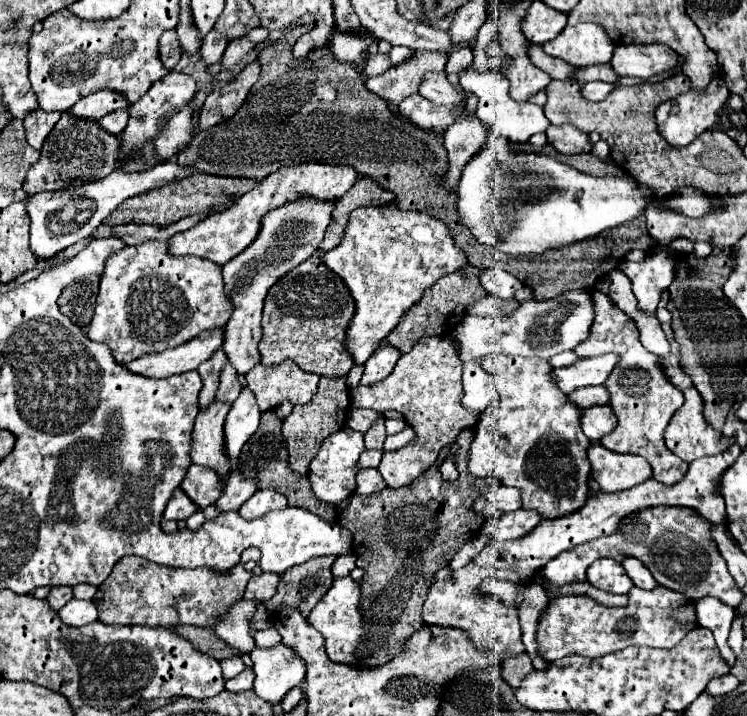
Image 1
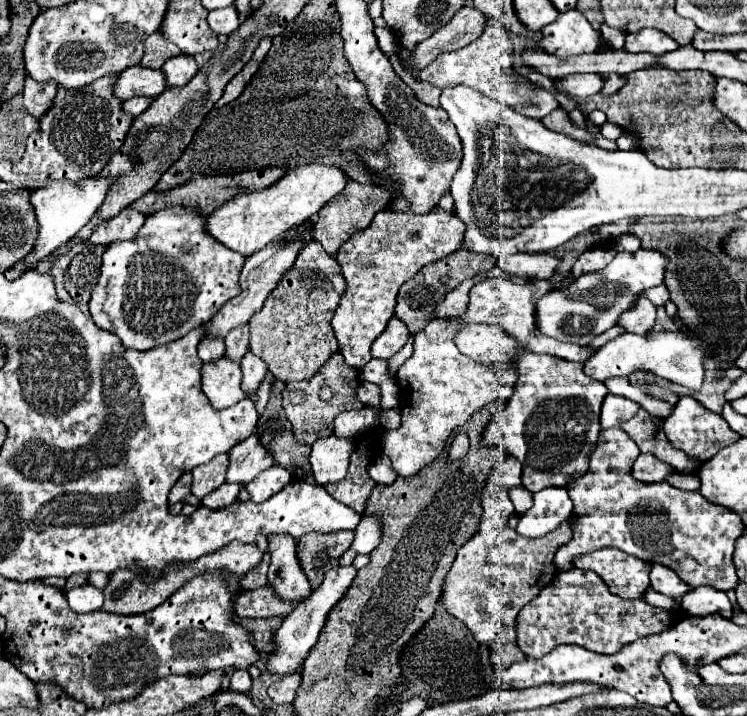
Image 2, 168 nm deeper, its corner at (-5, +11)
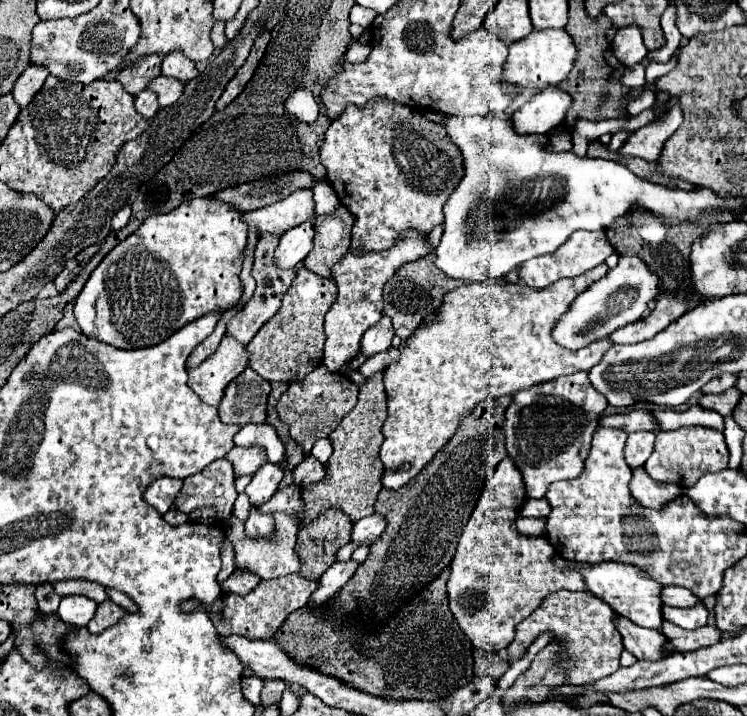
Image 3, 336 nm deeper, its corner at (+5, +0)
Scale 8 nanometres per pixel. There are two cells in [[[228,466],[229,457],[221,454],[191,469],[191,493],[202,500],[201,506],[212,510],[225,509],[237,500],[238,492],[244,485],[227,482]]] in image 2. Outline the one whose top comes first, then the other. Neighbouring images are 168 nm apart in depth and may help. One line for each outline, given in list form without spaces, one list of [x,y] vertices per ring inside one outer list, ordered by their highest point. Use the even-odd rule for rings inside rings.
[[[221,454],[216,455],[207,463],[198,465],[195,469],[191,469],[193,476],[191,493],[201,500],[215,489],[219,489],[224,482],[227,482],[228,466],[229,457],[227,454]]]
[[[224,482],[219,489],[215,489],[215,491],[201,499],[201,506],[212,510],[225,509],[237,500],[238,492],[243,486],[243,484]]]

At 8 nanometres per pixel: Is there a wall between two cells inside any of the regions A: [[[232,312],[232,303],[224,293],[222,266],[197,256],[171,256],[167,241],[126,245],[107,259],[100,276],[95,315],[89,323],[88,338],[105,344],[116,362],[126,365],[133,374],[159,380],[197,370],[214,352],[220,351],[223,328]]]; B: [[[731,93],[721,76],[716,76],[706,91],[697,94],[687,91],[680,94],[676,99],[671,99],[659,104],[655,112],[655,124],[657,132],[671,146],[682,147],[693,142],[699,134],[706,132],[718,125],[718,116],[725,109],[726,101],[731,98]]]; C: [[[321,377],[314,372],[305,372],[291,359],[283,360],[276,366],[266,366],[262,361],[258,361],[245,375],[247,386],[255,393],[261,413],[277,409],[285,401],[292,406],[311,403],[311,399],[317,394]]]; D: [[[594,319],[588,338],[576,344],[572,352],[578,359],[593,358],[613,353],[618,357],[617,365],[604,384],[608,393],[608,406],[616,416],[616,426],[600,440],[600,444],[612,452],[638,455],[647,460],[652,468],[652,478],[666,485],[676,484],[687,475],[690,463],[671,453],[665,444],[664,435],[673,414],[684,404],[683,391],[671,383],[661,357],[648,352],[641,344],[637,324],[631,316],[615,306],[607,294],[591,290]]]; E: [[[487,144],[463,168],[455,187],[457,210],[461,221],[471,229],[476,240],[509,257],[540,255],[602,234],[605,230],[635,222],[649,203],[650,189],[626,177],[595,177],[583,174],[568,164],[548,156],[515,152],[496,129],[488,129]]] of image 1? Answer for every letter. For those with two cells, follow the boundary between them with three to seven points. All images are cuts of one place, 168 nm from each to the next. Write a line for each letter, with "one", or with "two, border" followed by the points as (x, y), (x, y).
A: two, border (222, 328), (203, 331), (177, 347), (170, 347), (157, 354), (146, 354), (125, 364)
B: one
C: one
D: one
E: one

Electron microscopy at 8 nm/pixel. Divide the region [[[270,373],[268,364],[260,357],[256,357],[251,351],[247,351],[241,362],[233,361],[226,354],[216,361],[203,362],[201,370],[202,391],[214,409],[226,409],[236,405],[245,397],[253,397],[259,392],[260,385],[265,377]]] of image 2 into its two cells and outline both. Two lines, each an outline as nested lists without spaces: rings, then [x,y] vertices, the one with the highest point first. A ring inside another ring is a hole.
[[[247,351],[241,360],[241,387],[247,397],[253,397],[259,392],[260,385],[270,373],[268,364],[251,351]]]
[[[226,354],[216,361],[203,362],[201,370],[202,391],[214,409],[226,409],[245,399],[241,387],[241,362]]]

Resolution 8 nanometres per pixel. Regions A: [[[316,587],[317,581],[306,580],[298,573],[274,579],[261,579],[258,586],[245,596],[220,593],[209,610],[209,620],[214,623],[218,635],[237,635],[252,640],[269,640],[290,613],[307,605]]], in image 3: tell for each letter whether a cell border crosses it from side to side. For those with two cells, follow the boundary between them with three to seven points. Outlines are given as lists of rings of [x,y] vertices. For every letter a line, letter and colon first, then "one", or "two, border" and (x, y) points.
A: one

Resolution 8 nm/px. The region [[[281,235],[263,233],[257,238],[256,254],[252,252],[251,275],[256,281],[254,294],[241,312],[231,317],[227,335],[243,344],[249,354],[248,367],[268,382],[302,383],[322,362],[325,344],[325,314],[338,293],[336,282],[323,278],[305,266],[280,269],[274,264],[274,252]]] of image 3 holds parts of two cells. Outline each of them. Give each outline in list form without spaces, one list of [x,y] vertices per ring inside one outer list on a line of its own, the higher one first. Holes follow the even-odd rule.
[[[263,233],[263,236],[257,238],[258,246],[256,246],[256,254],[252,252],[253,266],[251,275],[256,281],[254,294],[244,305],[241,312],[231,317],[226,326],[227,335],[234,337],[235,340],[243,344],[245,347],[250,340],[254,338],[258,330],[262,328],[265,322],[268,322],[281,306],[282,297],[286,294],[288,288],[295,278],[297,268],[294,269],[280,269],[274,264],[274,252],[280,241],[281,235],[277,233]]]
[[[305,266],[297,267],[295,278],[282,297],[281,306],[278,312],[262,325],[254,338],[250,340],[246,348],[249,354],[248,367],[252,368],[268,382],[283,382],[285,384],[302,383],[316,366],[322,362],[323,346],[325,344],[324,322],[325,314],[331,304],[336,300],[338,287],[336,282],[330,278],[323,278],[308,270]]]

